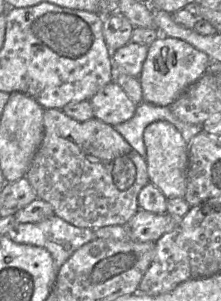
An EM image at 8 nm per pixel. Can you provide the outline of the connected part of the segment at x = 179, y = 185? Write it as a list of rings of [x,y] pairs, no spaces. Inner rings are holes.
[[[157,121],[149,124],[143,134],[146,148],[146,162],[149,181],[164,194],[167,199],[184,198],[186,193],[187,148],[182,135],[169,122]]]

